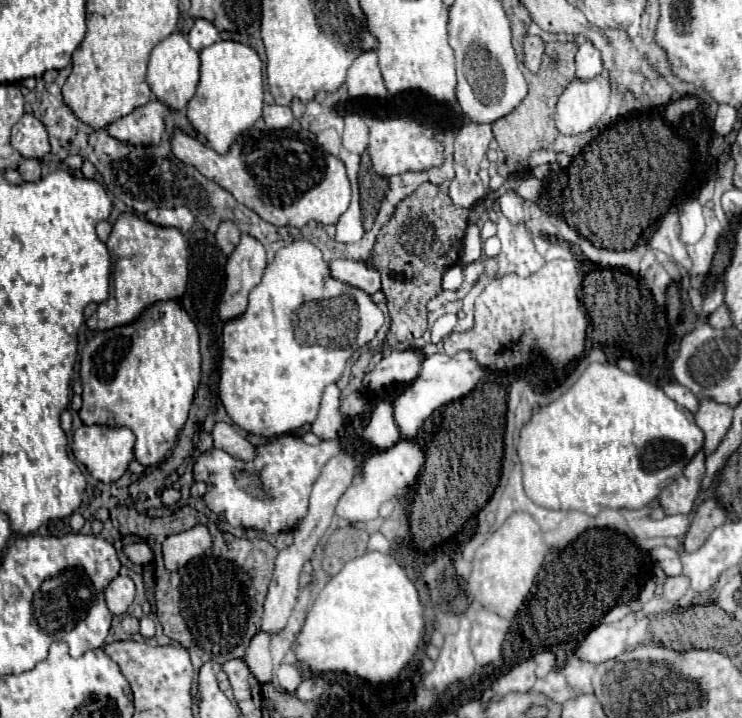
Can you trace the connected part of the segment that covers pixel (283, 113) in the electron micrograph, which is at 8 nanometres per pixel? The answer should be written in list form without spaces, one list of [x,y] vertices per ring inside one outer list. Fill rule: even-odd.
[[[265,105],[263,107],[263,119],[265,119],[269,129],[287,129],[295,121],[291,109],[281,107],[281,105]]]

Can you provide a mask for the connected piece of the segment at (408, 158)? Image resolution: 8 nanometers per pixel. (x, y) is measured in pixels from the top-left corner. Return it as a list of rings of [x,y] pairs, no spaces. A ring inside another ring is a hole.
[[[367,117],[369,125],[369,155],[371,155],[371,167],[377,175],[381,177],[391,177],[399,175],[405,171],[421,171],[427,167],[441,165],[443,161],[443,147],[433,141],[433,135],[437,129],[425,127],[413,117],[393,117],[393,119],[371,119]]]

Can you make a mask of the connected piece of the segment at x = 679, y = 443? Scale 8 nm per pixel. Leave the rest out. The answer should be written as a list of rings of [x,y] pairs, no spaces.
[[[591,363],[585,369],[585,373],[577,379],[577,383],[567,393],[563,393],[551,405],[535,411],[535,415],[531,417],[531,421],[521,429],[521,439],[519,439],[517,451],[519,451],[521,465],[523,465],[525,493],[527,493],[527,497],[533,503],[537,503],[537,505],[541,505],[545,509],[581,511],[581,513],[587,513],[587,515],[597,515],[601,509],[623,509],[623,507],[627,507],[627,509],[641,509],[641,507],[645,507],[647,503],[651,503],[653,499],[657,499],[657,495],[683,473],[685,465],[693,459],[695,453],[701,451],[701,447],[703,447],[703,431],[695,425],[693,413],[687,411],[687,409],[683,409],[675,401],[671,401],[663,393],[661,386],[655,385],[637,373],[625,373],[625,371],[621,371],[619,367],[615,367],[611,363],[607,363],[607,365]]]

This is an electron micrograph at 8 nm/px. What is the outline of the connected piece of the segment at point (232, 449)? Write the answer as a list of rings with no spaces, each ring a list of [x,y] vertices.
[[[217,423],[211,435],[213,435],[215,447],[227,451],[231,457],[243,459],[243,461],[251,461],[251,457],[255,457],[255,445],[247,441],[243,435],[239,435],[231,425]]]

